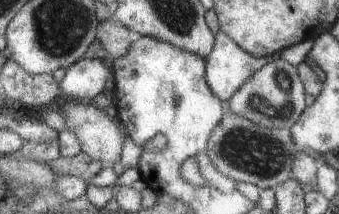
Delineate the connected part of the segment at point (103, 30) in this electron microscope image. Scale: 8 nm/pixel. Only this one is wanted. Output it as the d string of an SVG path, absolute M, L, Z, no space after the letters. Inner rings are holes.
M114 18L106 19L97 26L97 39L110 56L110 61L130 52L137 34Z

